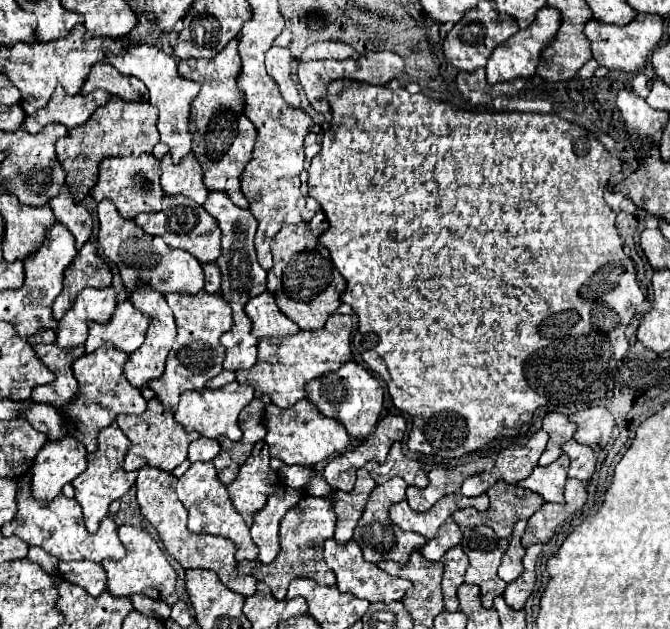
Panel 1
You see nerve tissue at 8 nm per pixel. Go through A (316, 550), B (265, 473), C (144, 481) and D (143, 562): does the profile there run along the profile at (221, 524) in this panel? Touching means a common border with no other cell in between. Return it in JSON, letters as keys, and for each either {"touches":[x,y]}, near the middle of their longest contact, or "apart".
{"A":{"touches":[248,560]},"B":{"touches":[235,508]},"C":{"touches":[199,532]},"D":"apart"}

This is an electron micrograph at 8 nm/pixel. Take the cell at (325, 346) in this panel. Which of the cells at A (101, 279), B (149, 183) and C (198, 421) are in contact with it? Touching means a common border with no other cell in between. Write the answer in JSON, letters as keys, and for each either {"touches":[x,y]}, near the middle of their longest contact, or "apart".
{"A":"apart","B":"apart","C":{"touches":[246,384]}}

